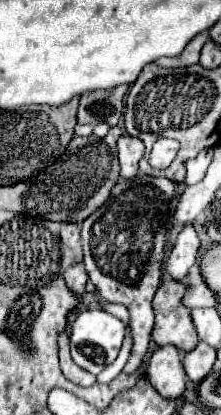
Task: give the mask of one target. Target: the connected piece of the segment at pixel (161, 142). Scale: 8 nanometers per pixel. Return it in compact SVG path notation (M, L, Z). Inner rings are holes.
M158 139L150 153L150 165L156 169L166 169L174 161L179 147L178 141L174 139Z

